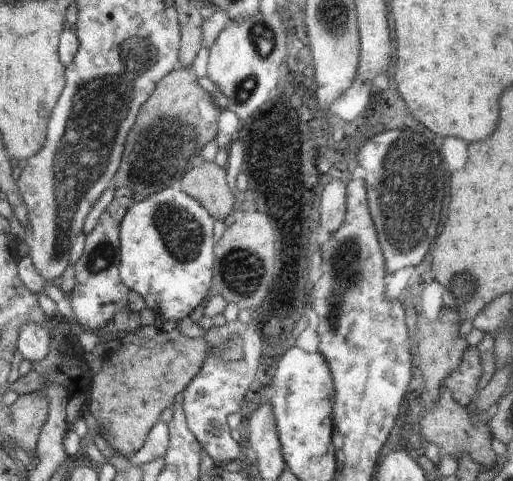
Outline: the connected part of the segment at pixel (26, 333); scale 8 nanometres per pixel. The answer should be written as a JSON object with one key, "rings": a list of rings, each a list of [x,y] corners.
{"rings":[[[28,321],[20,327],[20,333],[16,341],[17,350],[28,359],[30,364],[36,361],[42,361],[46,357],[46,353],[50,351],[49,329],[43,327],[40,323]]]}

